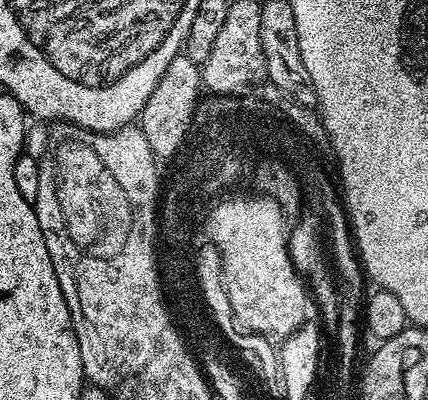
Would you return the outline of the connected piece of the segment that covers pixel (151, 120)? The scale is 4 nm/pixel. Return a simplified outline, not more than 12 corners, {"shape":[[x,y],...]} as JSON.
{"shape":[[179,54],[143,106],[154,156],[182,151],[202,95],[201,69]]}

